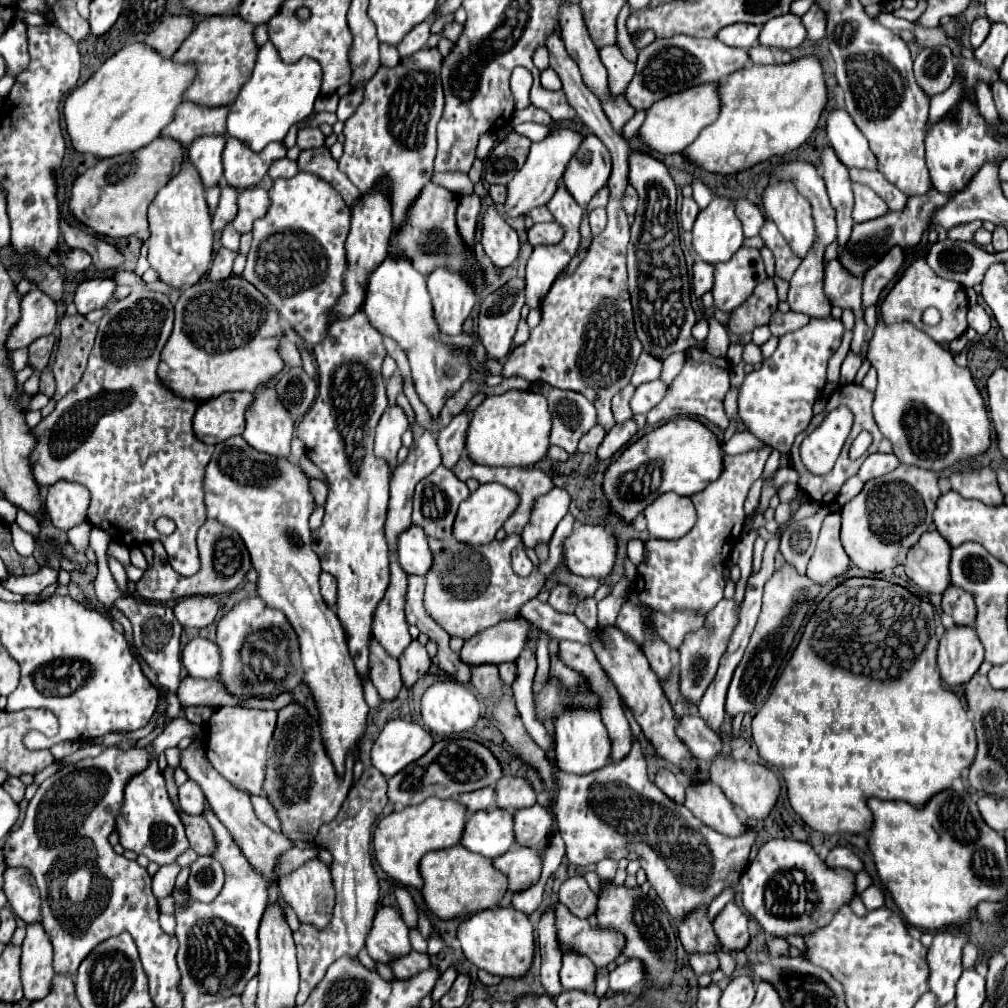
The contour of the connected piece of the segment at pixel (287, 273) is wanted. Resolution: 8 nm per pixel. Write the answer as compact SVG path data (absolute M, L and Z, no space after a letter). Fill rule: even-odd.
M300 172L288 180L276 180L268 194L270 208L264 218L254 222L252 246L246 256L242 278L254 284L272 302L272 306L276 306L282 320L292 326L292 330L306 342L306 348L312 352L314 346L322 344L328 338L328 328L338 320L334 308L346 294L344 272L348 270L348 260L344 242L350 230L350 210L330 184L308 172Z

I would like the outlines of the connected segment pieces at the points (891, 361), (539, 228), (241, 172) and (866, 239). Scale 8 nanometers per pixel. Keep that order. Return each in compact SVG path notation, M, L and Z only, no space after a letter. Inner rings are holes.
M908 320L894 324L878 322L868 346L866 360L878 372L878 388L874 392L872 406L874 420L880 432L892 442L894 454L902 464L912 464L938 472L956 462L970 460L986 452L990 444L990 422L984 400L972 380L970 370L960 368L954 362L954 356L944 346L918 330L912 322L908 324Z
M556 222L532 224L532 228L528 230L528 242L532 246L536 246L536 244L554 244L556 240L560 240L560 236L562 236L562 228Z
M230 136L226 140L226 148L222 154L224 178L228 180L230 186L246 190L250 186L256 186L264 178L274 160L284 156L286 146L282 142L272 142L262 152L252 152L248 144Z
M932 188L928 194L924 196L910 196L906 202L906 208L900 212L888 212L876 220L868 220L868 222L860 222L854 224L852 228L852 236L848 240L848 244L844 246L844 252L838 254L838 260L842 262L844 268L848 268L852 274L862 276L866 272L868 266L872 266L876 262L876 258L882 256L882 252L888 252L888 248L892 246L902 246L902 248L910 248L916 246L924 234L924 230L928 228L928 220L930 214L934 212L934 208L944 206L948 200L946 194L938 192L936 188Z

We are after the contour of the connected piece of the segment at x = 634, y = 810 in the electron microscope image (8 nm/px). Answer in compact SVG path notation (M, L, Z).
M502 684L502 698L494 704L490 722L502 732L512 752L542 780L538 802L556 816L570 864L584 868L604 858L616 862L638 860L650 886L676 920L700 904L710 904L724 888L738 884L756 840L754 828L748 828L738 838L730 838L702 824L684 804L676 806L676 802L664 796L648 778L646 760L636 738L632 752L622 762L608 764L608 768L590 772L588 776L576 776L560 770L530 738L510 684Z

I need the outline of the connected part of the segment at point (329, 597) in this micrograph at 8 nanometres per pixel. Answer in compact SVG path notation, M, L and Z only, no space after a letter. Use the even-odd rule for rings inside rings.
M328 572L320 574L320 592L324 602L334 610L336 608L336 580Z

